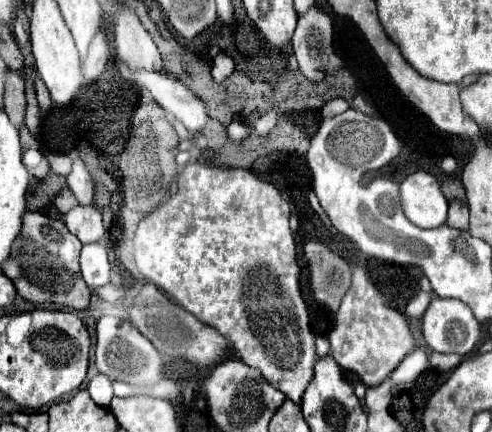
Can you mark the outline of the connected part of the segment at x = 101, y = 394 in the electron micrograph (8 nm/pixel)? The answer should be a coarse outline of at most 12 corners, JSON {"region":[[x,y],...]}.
{"region":[[95,375],[87,391],[91,399],[109,407],[113,399],[111,381]]}

